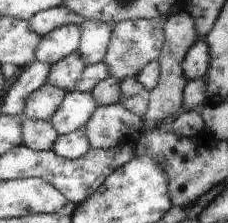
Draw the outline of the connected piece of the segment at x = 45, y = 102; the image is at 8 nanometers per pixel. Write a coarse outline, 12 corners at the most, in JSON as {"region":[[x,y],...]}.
{"region":[[48,83],[29,98],[25,116],[52,120],[69,93]]}

